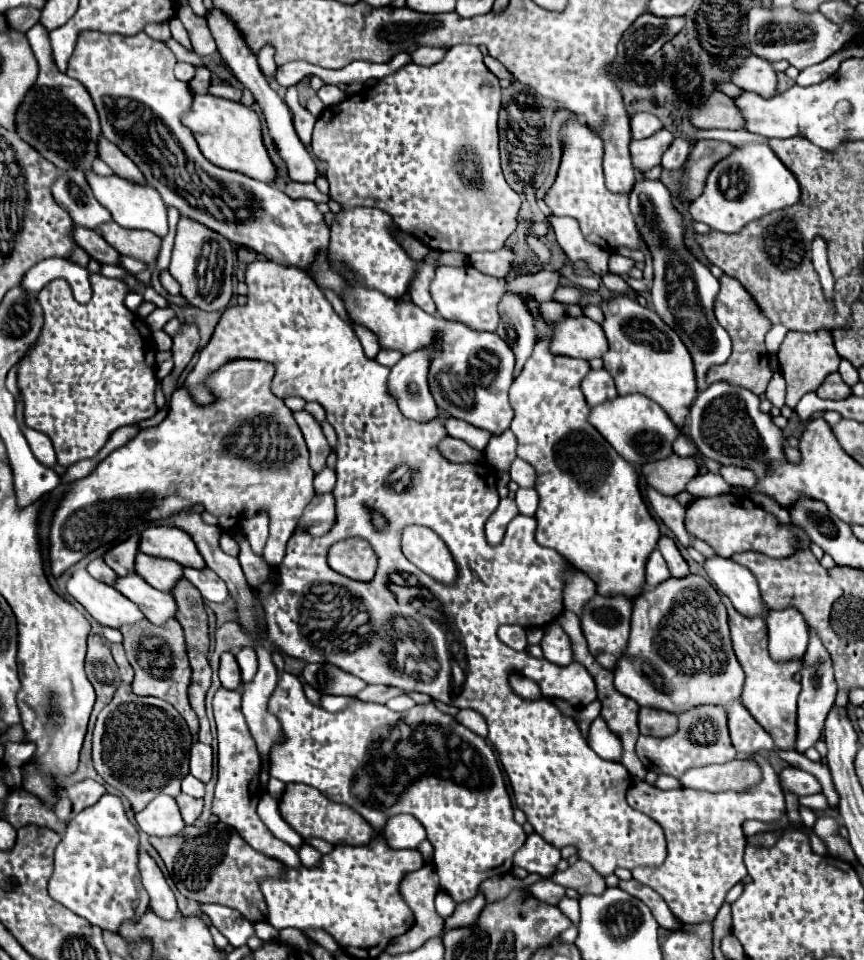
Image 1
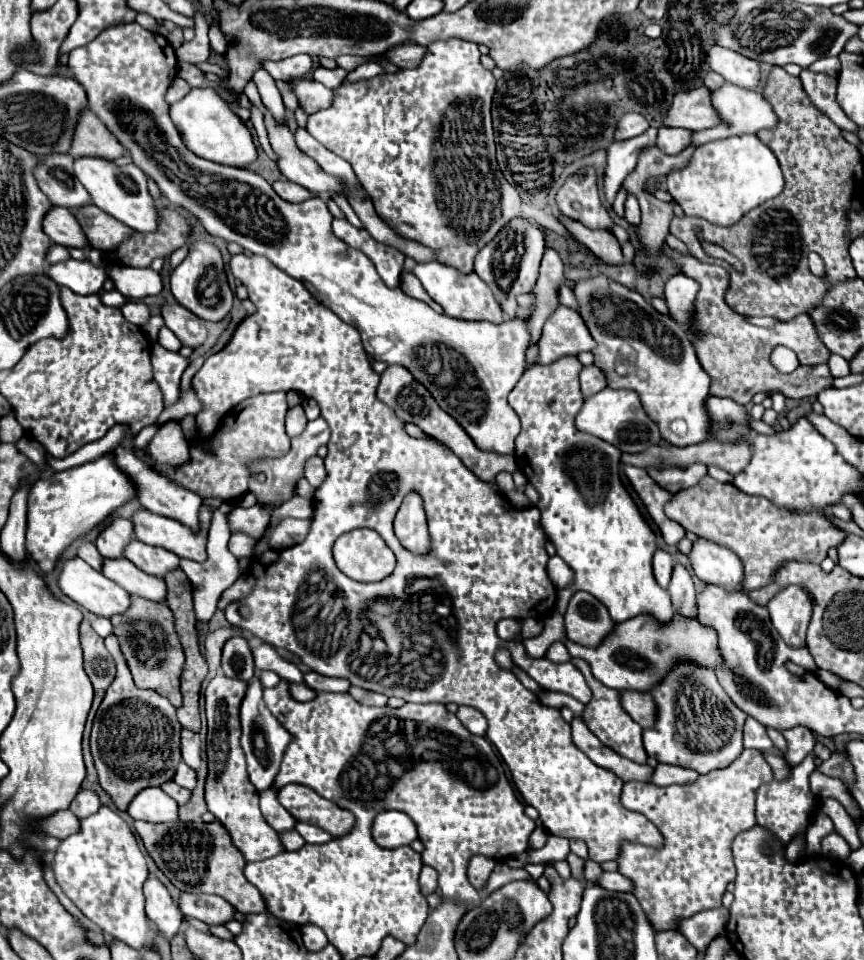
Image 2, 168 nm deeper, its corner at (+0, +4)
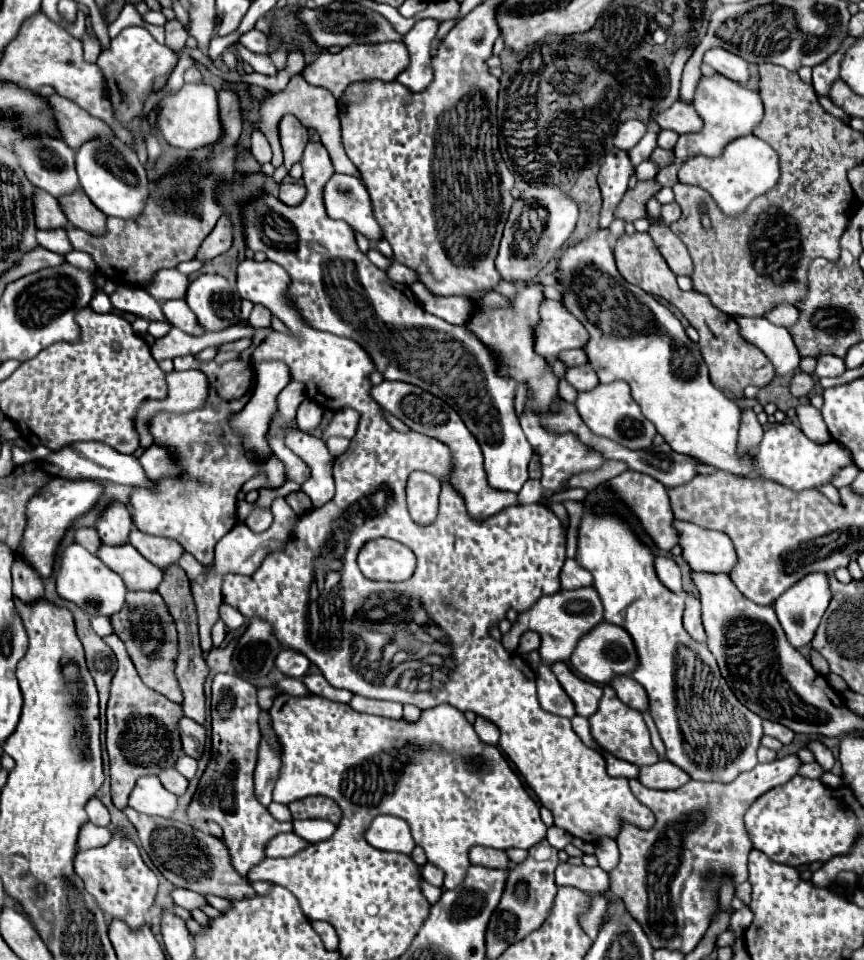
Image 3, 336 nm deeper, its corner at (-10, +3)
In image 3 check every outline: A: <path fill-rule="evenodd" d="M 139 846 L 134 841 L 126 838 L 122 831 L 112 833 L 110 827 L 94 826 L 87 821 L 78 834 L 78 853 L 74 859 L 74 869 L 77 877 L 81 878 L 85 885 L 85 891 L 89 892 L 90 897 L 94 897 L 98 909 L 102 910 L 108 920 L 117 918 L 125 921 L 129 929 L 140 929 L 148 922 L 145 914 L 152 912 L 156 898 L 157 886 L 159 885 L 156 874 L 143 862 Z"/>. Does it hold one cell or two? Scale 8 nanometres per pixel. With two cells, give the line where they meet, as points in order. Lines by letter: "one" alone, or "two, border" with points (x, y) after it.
A: two, border (113, 834), (108, 842), (102, 846), (78, 851)

